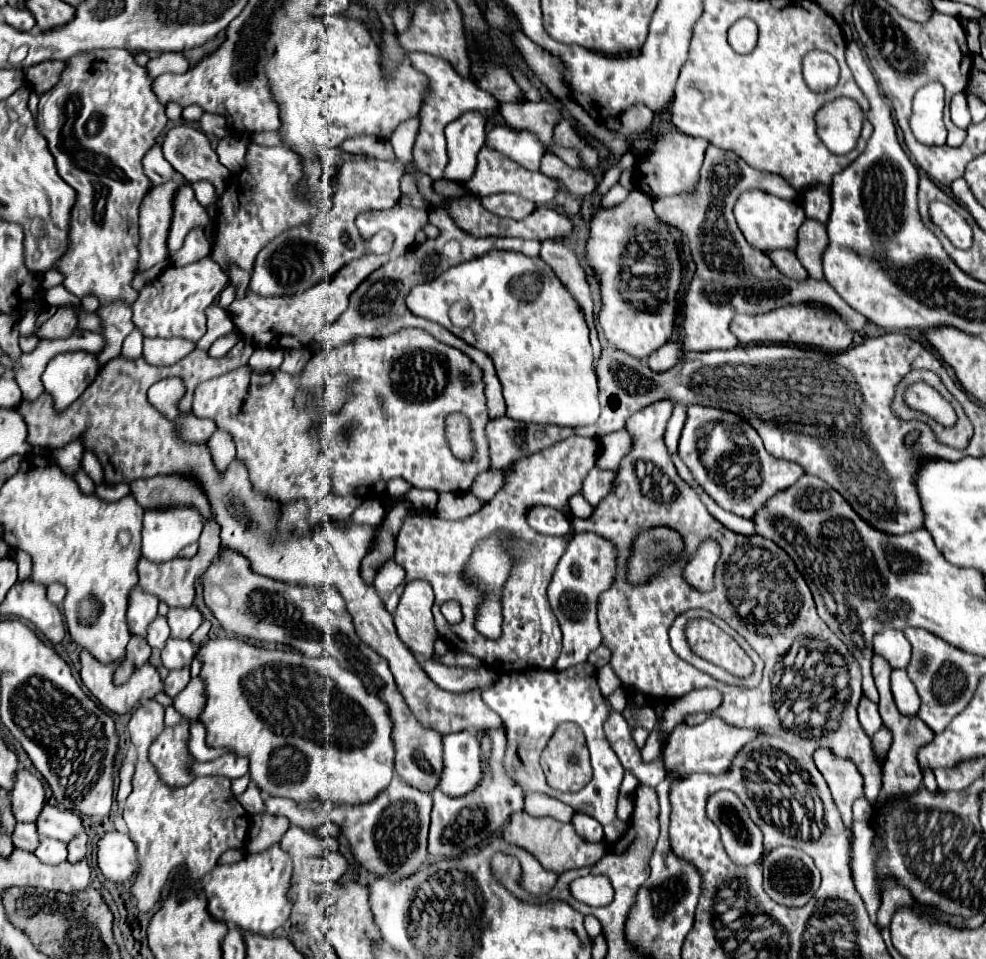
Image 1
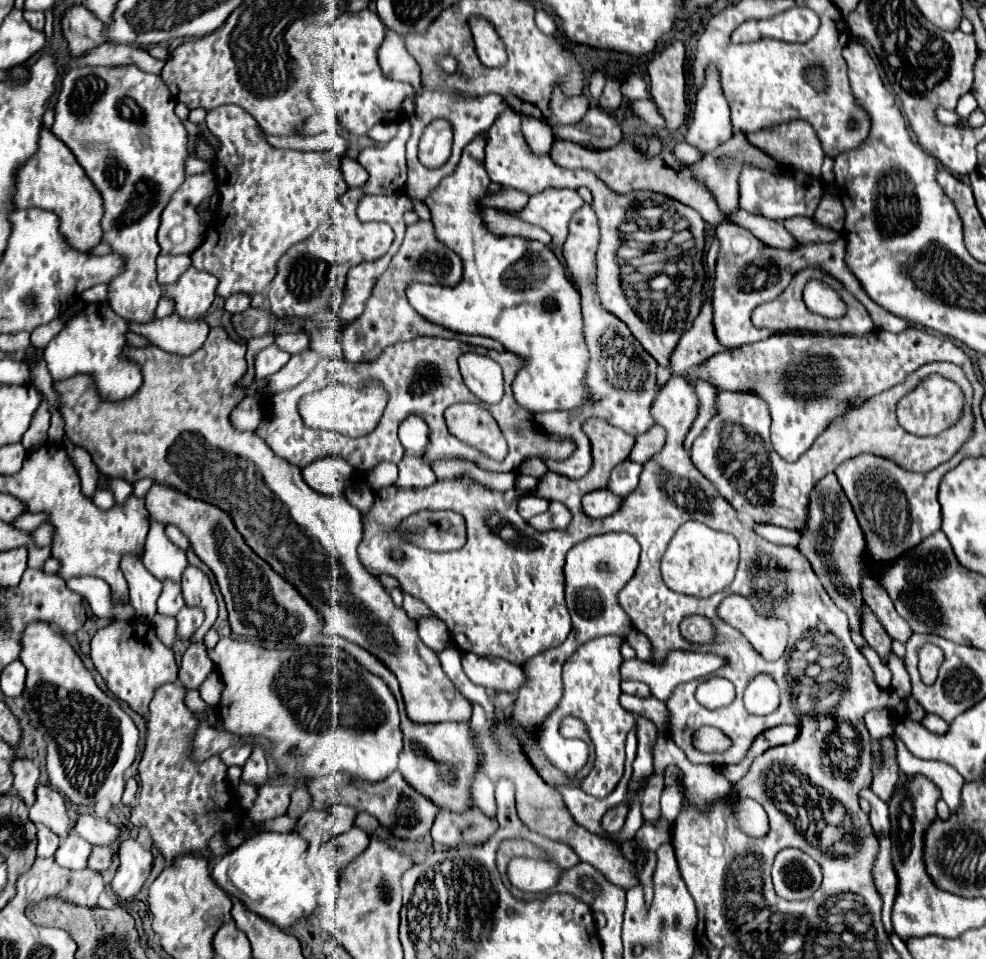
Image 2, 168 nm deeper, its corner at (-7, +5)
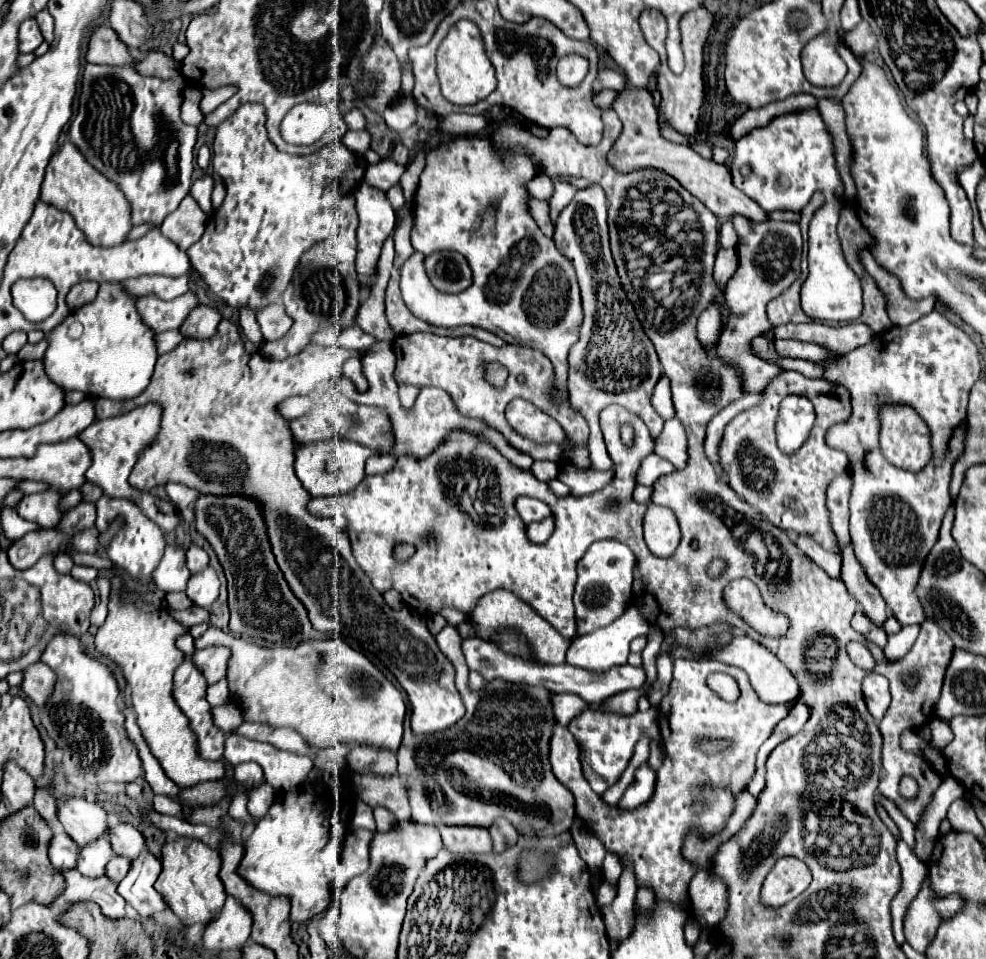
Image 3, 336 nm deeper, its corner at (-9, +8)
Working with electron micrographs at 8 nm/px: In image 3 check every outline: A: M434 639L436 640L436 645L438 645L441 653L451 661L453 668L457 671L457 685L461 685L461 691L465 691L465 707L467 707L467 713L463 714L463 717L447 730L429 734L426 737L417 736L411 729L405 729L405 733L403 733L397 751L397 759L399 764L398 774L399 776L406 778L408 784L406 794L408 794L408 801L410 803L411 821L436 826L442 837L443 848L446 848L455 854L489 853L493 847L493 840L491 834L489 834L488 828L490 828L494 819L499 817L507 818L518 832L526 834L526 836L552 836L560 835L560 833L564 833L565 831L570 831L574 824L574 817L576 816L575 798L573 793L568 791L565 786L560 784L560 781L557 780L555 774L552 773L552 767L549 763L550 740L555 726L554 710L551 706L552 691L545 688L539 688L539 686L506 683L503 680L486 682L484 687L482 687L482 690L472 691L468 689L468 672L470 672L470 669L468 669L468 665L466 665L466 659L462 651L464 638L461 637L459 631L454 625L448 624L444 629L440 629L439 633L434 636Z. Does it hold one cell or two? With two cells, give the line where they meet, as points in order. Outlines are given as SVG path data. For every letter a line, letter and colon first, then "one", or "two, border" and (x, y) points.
A: two, border (437, 827), (441, 824), (467, 824), (487, 828)

